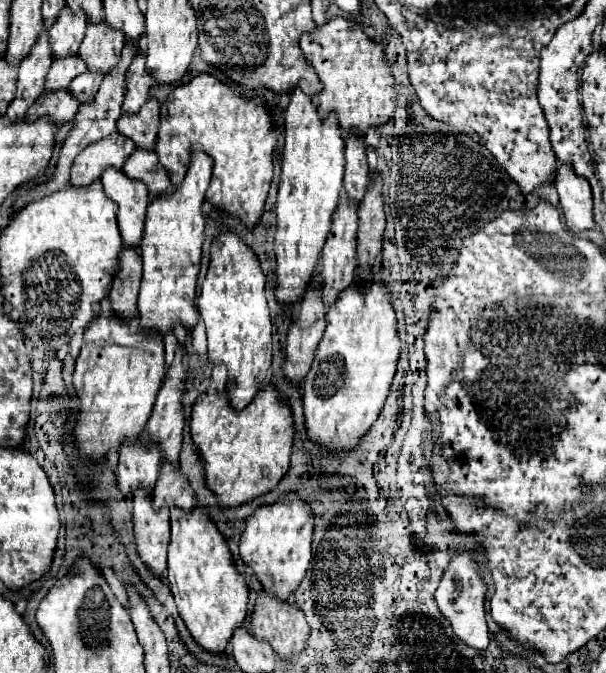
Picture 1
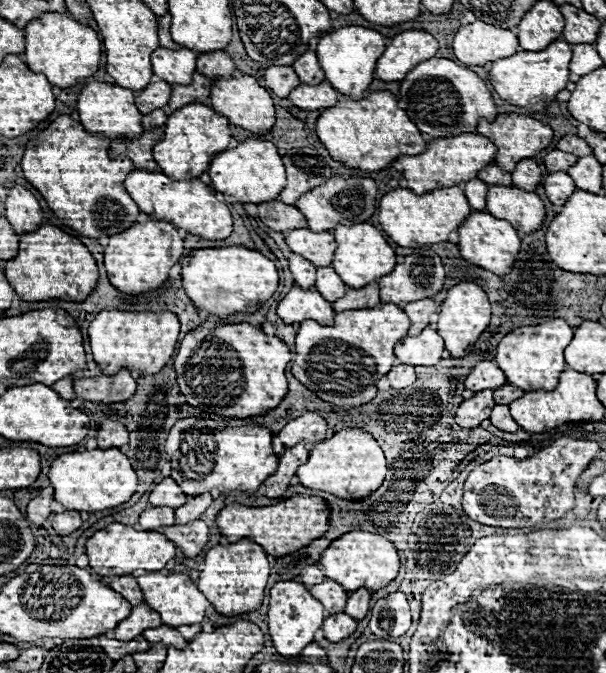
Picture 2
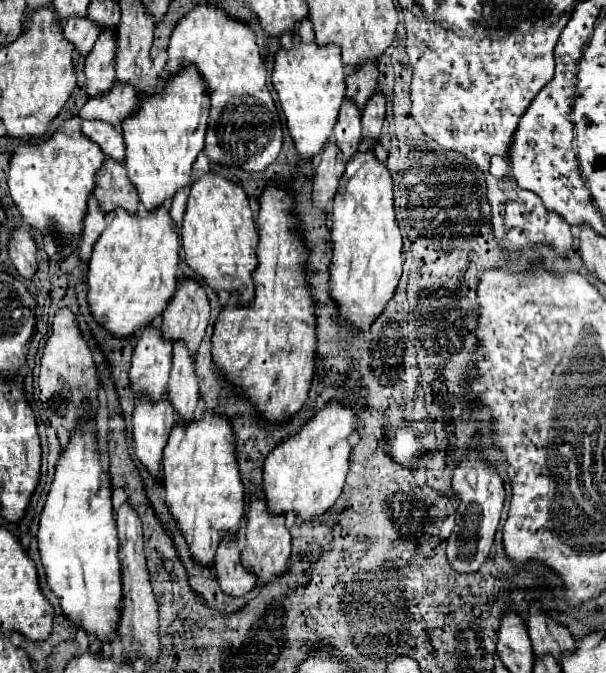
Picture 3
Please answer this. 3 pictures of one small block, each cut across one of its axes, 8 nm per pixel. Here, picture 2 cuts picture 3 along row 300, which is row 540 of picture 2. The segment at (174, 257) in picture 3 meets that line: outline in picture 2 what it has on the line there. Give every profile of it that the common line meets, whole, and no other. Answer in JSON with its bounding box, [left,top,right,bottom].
[86,522,176,576]

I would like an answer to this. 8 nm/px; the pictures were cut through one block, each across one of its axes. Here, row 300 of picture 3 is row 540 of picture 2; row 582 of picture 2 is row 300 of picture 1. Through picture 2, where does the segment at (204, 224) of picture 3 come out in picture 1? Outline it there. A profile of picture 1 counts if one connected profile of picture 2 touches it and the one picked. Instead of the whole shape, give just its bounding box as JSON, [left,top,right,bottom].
[198,232,272,410]

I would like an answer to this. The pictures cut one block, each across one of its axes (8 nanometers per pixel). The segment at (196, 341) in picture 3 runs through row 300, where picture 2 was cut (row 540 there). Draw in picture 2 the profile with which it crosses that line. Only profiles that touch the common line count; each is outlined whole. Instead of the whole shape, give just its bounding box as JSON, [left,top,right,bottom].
[160,520,208,558]

